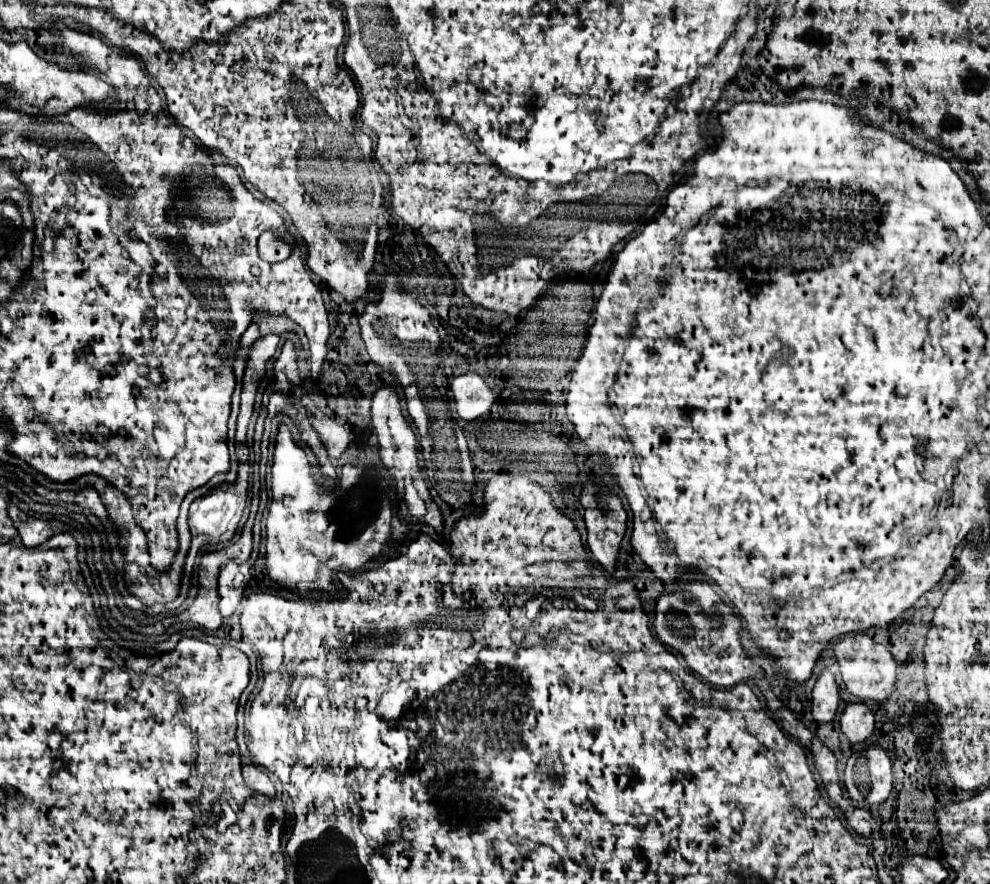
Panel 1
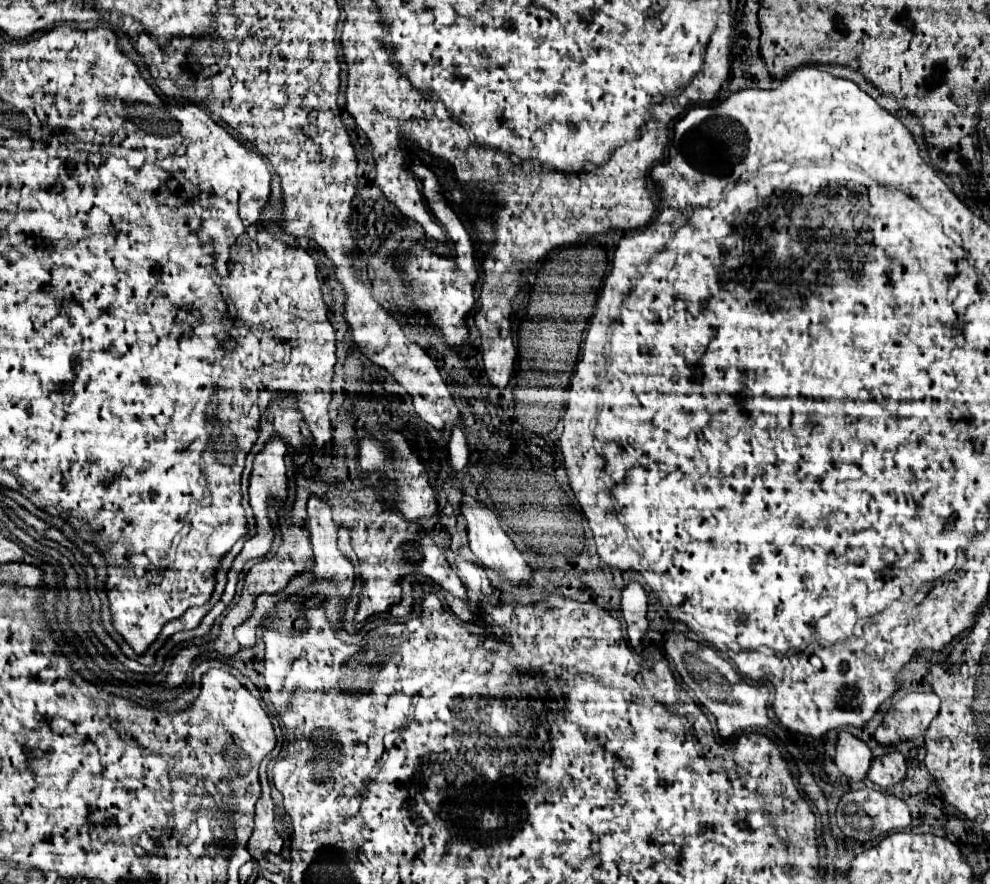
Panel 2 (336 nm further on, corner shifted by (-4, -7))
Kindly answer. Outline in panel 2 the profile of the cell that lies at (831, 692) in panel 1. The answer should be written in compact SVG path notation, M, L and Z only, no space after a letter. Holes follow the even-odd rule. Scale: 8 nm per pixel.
M840 732L838 744L836 744L836 758L834 758L838 770L852 782L860 782L866 778L870 762L872 762L872 752L866 742L860 738Z

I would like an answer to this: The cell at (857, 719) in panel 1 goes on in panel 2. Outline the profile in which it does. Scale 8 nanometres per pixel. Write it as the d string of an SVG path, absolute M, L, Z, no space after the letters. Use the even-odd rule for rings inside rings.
M888 750L884 756L874 758L868 770L868 780L878 784L882 790L892 788L906 780L906 760L900 752Z

